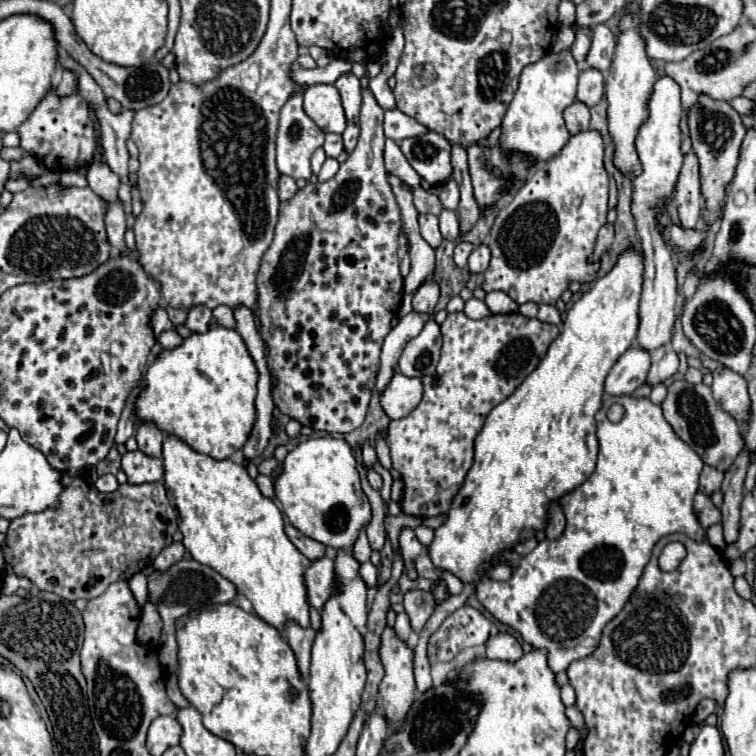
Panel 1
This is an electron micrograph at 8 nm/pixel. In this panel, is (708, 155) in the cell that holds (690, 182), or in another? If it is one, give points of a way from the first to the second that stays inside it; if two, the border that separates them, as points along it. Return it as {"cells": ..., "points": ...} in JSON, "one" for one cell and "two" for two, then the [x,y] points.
{"cells":"two","points":[[692,151],[695,152],[697,158],[699,159],[701,190],[703,191],[704,196],[704,211],[701,217],[702,222]]}

